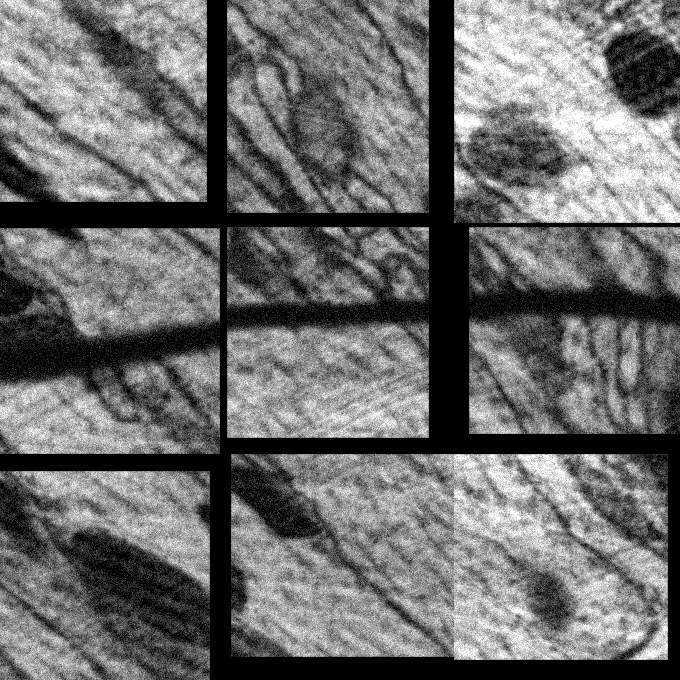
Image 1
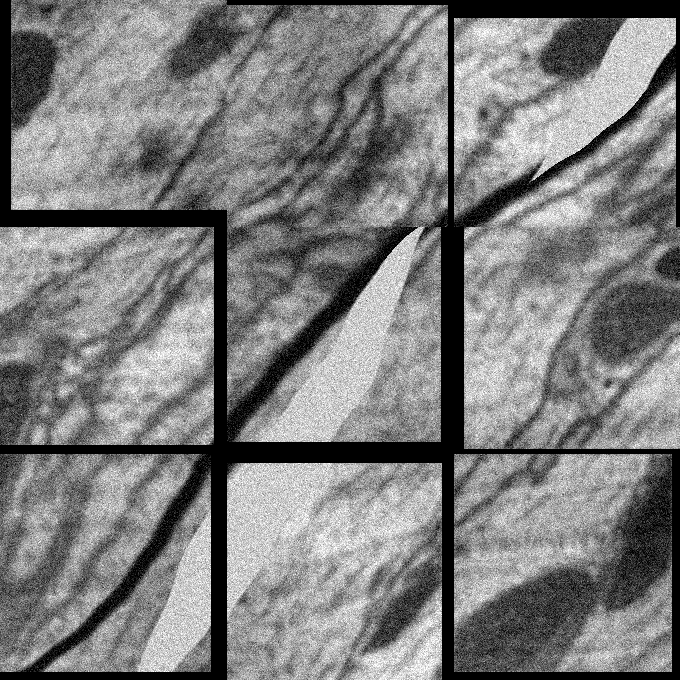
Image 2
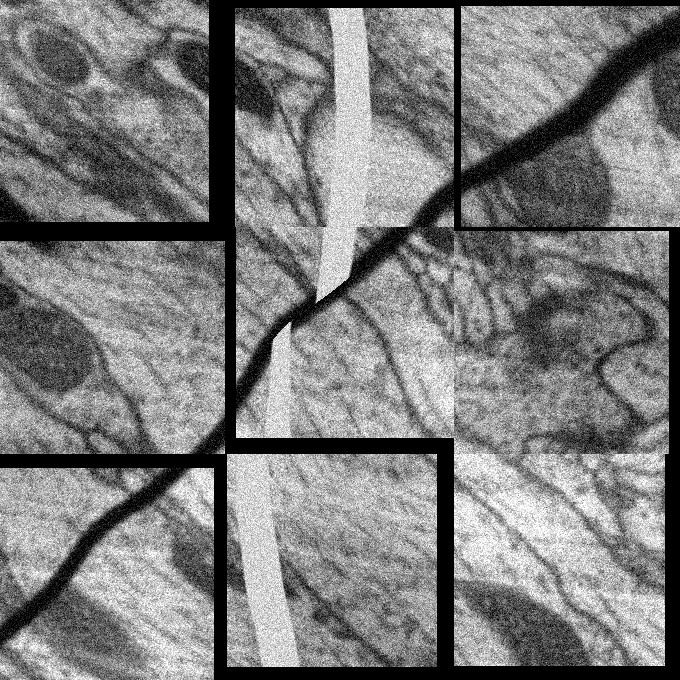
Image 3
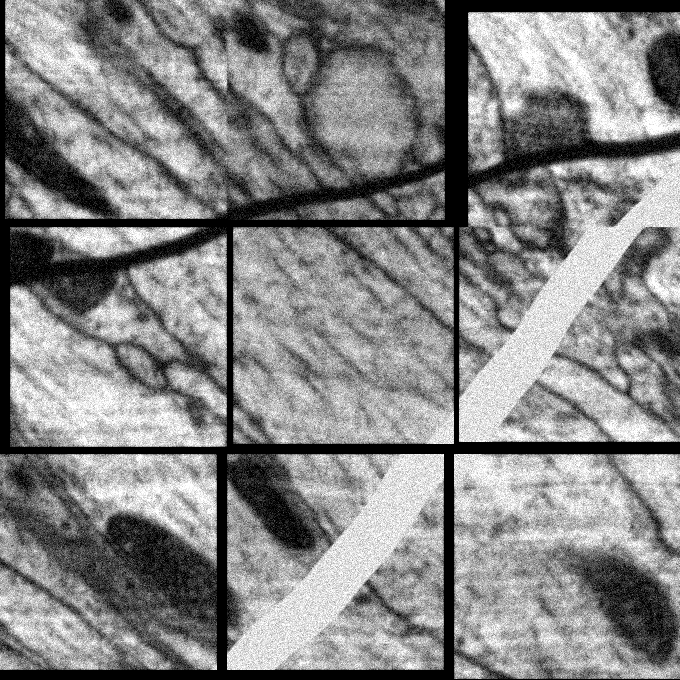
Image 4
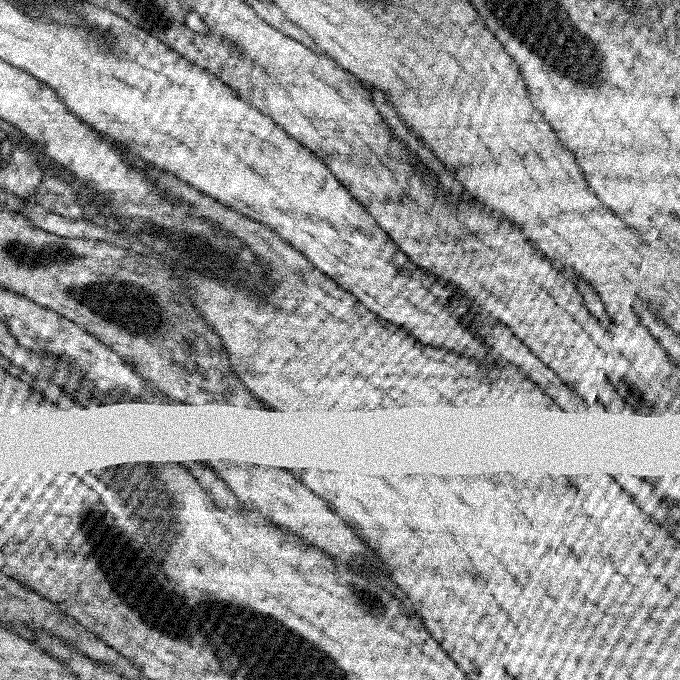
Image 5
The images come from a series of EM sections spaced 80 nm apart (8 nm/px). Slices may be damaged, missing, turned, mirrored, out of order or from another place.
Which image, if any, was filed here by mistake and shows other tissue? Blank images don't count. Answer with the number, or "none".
none

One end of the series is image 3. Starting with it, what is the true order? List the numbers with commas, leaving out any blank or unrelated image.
3, 4, 1, 2, 5

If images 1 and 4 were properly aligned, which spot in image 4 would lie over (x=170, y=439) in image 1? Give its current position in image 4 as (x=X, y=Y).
(x=202, y=407)

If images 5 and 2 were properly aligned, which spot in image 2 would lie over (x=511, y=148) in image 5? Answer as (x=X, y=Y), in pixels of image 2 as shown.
(x=236, y=159)

